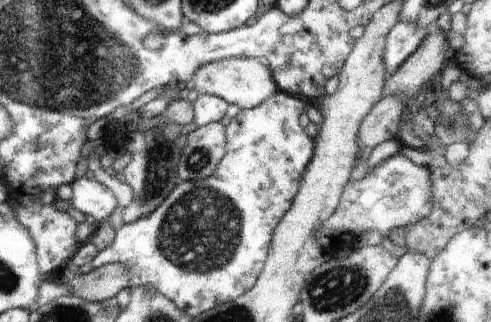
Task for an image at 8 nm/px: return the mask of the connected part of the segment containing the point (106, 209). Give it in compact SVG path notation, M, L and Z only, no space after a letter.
M75 178L71 186L72 206L85 216L92 216L97 224L110 217L117 207L114 193L95 178Z

